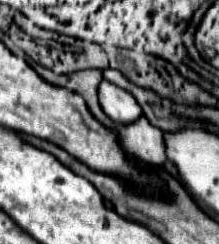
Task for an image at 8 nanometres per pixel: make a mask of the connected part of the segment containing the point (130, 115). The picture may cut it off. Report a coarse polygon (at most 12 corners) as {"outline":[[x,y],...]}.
{"outline":[[100,83],[102,111],[120,125],[142,117],[142,107],[120,87]]}

